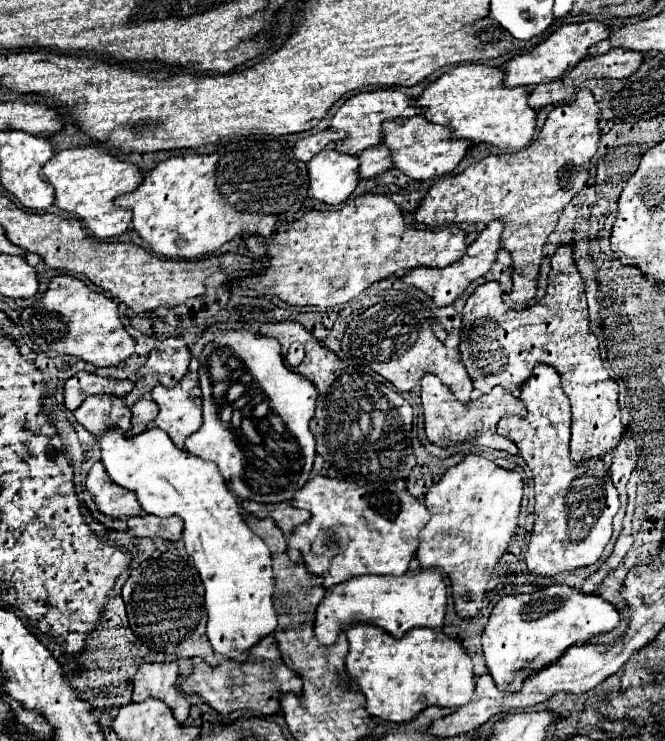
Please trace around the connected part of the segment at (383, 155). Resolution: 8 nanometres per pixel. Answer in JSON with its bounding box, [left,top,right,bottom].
[359,143,393,177]

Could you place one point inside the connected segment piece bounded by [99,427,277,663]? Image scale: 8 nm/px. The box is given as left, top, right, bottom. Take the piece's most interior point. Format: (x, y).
(235, 565)

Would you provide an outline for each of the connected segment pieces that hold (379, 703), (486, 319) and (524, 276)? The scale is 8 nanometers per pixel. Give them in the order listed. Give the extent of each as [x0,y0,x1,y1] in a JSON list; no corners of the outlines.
[[347,623,475,723],[461,245,621,465],[415,89,601,303]]

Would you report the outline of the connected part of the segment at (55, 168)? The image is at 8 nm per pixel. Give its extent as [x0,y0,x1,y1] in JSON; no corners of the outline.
[43,145,143,239]

